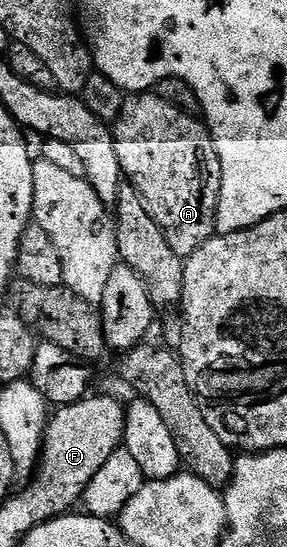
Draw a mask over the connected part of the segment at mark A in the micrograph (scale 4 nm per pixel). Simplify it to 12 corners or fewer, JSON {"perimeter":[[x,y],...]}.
{"perimeter":[[154,91],[112,132],[122,176],[168,247],[215,236],[210,131]]}

